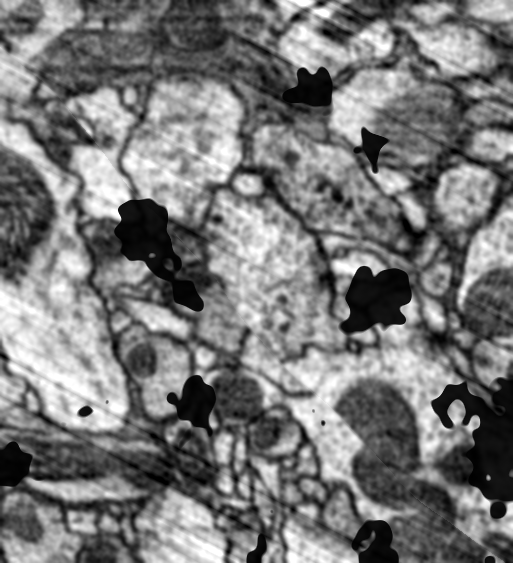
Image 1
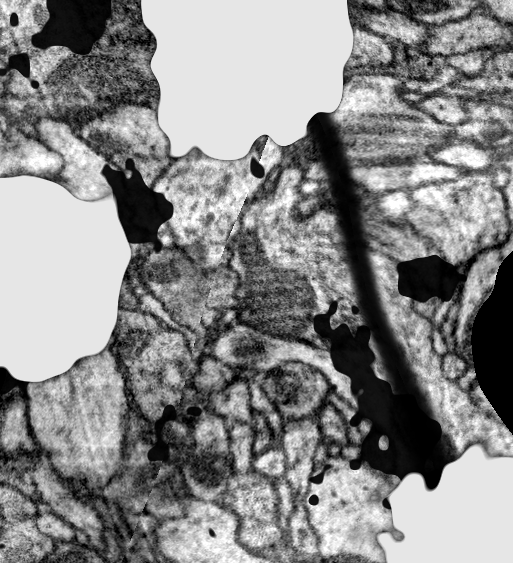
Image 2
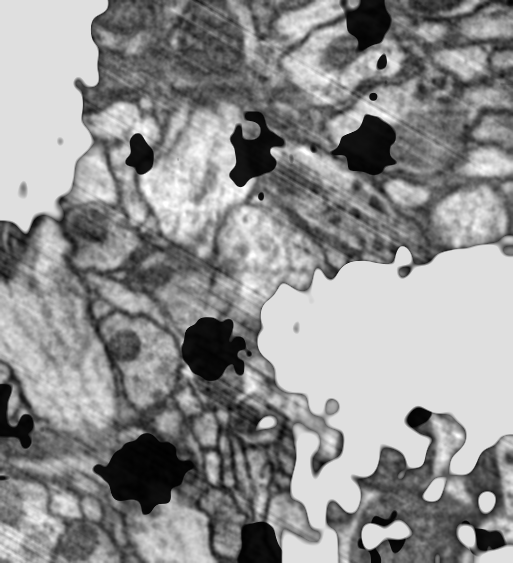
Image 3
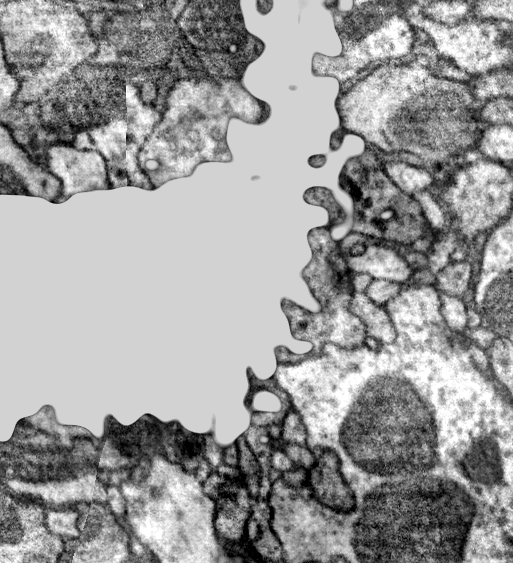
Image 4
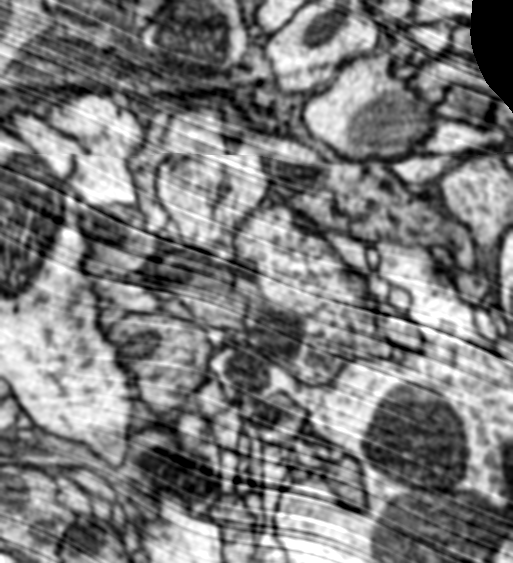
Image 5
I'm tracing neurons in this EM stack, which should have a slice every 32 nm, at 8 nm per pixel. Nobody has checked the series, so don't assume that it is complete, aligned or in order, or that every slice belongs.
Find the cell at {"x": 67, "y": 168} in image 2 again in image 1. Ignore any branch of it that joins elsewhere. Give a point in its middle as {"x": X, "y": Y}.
{"x": 107, "y": 195}

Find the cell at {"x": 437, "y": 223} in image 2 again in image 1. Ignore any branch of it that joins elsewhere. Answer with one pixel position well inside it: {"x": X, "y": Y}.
{"x": 465, "y": 192}

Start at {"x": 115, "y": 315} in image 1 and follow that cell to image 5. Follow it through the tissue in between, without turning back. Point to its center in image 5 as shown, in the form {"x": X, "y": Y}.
{"x": 111, "y": 316}

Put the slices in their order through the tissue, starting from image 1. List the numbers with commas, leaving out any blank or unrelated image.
1, 4, 3, 5, 2

